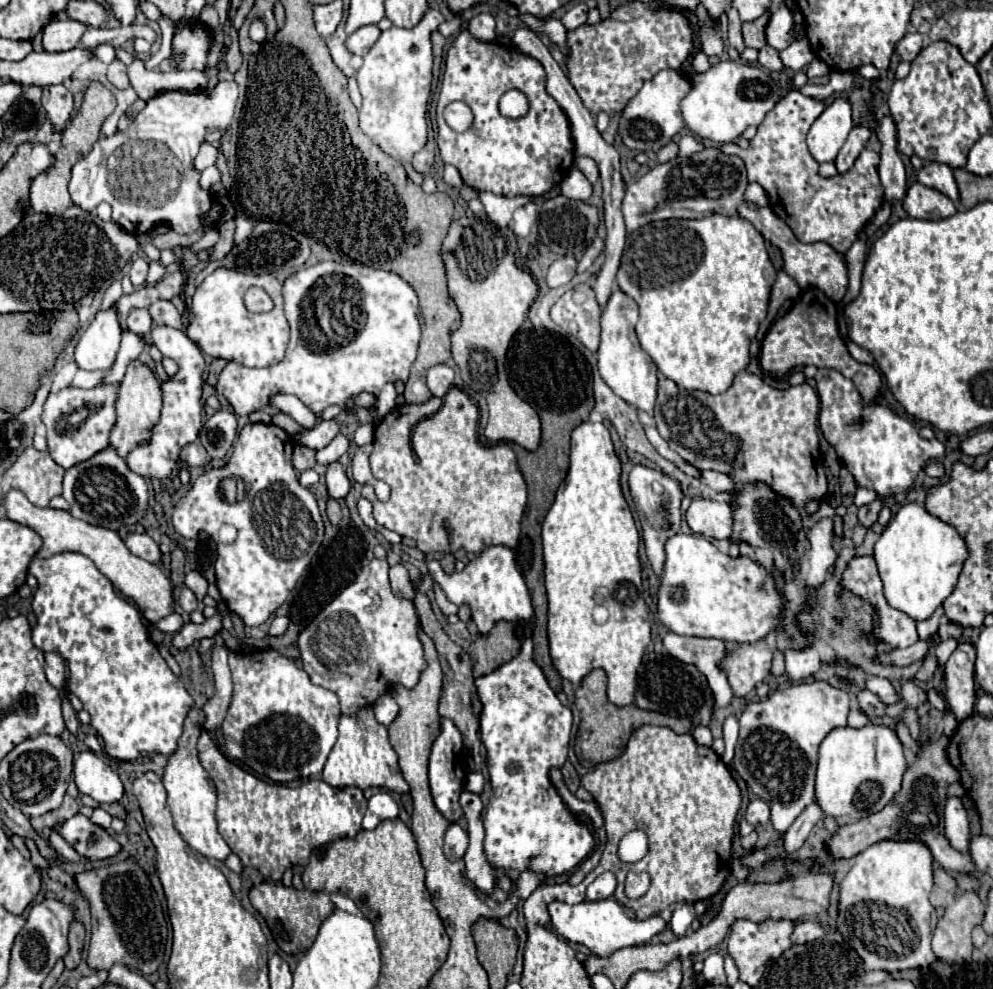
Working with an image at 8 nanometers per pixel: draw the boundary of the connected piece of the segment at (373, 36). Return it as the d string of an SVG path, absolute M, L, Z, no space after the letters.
M364 25L348 37L346 47L356 55L366 55L370 51L370 47L376 43L376 39L380 37L380 33L382 31L376 25Z

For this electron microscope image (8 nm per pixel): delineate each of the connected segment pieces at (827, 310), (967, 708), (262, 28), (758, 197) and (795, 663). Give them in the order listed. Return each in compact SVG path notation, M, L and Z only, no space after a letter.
M808 287L802 291L792 305L792 309L778 319L770 331L766 333L760 349L760 365L766 373L776 377L786 377L792 369L802 365L814 365L814 367L832 367L838 369L842 375L850 377L854 385L858 387L862 401L866 405L872 405L878 401L882 391L882 375L874 365L858 363L848 353L840 333L838 333L838 307L832 299L828 299L820 289Z
M964 641L954 649L944 667L948 685L946 699L958 723L962 723L974 713L974 701L976 701L974 661L976 661L976 649L970 641Z
M256 17L250 25L250 39L254 43L262 43L266 39L266 23L260 17Z
M750 183L745 191L744 198L752 201L756 206L763 207L769 204L768 195L758 183Z
M814 645L802 651L786 651L784 657L786 657L786 673L792 681L806 679L820 669L820 655Z

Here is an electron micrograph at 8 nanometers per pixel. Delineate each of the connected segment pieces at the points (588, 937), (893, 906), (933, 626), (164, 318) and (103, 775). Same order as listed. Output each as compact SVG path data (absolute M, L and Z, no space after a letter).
M600 899L600 901L582 901L578 905L568 905L564 901L552 901L548 905L552 927L568 941L576 941L586 945L598 957L610 957L614 951L622 947L642 945L652 939L654 933L660 933L666 927L666 921L660 915L652 915L644 921L630 919L622 913L622 907L616 899Z
M880 841L854 857L854 867L840 885L838 925L836 929L850 941L856 953L862 957L866 969L900 971L912 967L924 967L936 961L930 949L930 937L934 929L934 907L930 903L932 891L932 853L920 841Z
M940 605L928 619L924 619L924 621L918 623L918 633L920 633L922 639L924 639L924 637L930 637L930 633L934 633L934 631L938 629L942 615L944 615L944 609L942 609L942 605Z
M156 301L154 305L150 305L148 311L150 311L156 325L168 325L174 329L184 329L182 315L178 313L178 309L170 301Z
M84 751L74 759L74 783L80 793L90 795L98 803L116 803L124 797L118 773L92 751Z

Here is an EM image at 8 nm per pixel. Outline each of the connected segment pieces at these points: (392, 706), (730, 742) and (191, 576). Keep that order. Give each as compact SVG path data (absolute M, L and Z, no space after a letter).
M390 693L378 697L378 701L374 703L374 713L376 713L376 721L382 723L384 727L388 727L400 713L400 707L398 703L392 699Z
M728 717L724 721L724 743L726 743L726 753L722 755L722 761L732 765L732 759L734 759L734 745L736 745L736 739L738 739L738 721L736 717Z
M196 571L188 573L188 575L186 575L186 585L190 585L190 587L194 589L194 593L196 593L196 597L198 597L200 601L206 597L206 587L208 587L208 583L206 583L206 579L204 579L200 573L196 573Z

